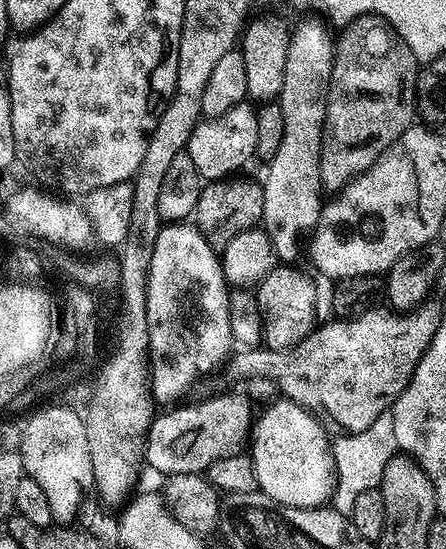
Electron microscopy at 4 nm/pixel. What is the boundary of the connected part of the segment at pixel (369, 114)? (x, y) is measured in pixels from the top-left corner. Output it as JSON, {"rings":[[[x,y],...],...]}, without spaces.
{"rings":[[[359,19],[345,30],[334,46],[334,66],[330,90],[326,100],[326,127],[322,131],[320,179],[327,194],[334,195],[346,188],[357,177],[368,172],[382,152],[416,121],[414,92],[418,82],[420,63],[416,55],[398,38],[389,25],[378,19]]]}

